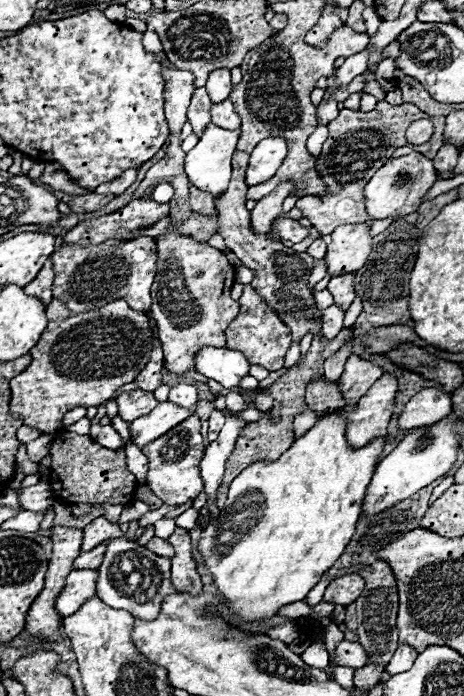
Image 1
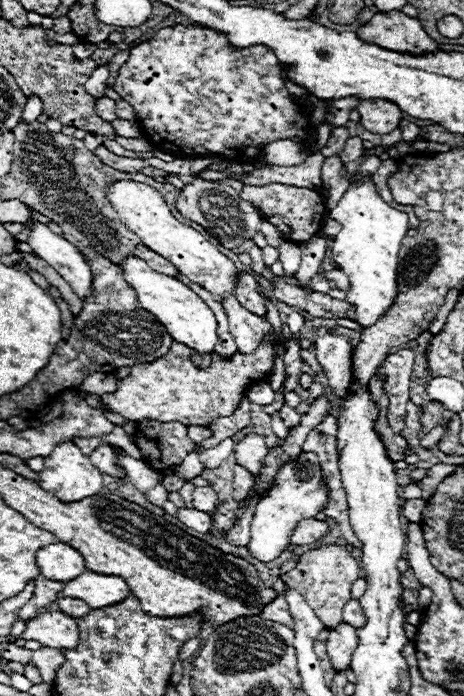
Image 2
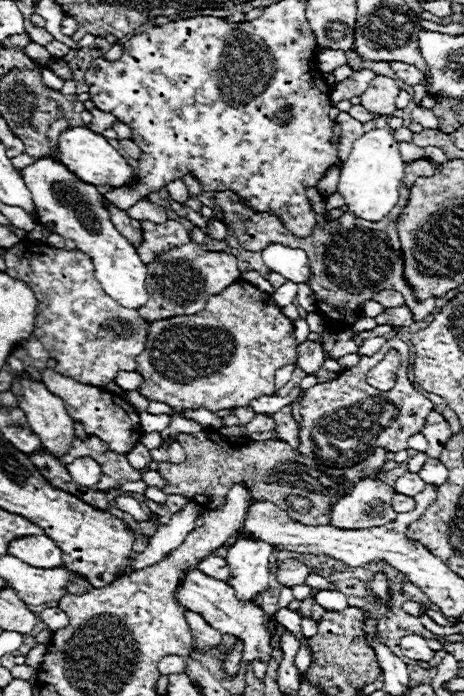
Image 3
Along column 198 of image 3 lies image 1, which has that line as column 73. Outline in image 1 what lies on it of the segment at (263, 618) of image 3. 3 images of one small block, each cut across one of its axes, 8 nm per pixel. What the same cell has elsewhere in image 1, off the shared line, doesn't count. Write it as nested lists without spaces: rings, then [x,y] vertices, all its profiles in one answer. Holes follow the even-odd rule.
[[[74,570],[72,574],[68,574],[66,584],[56,598],[56,608],[62,616],[74,614],[82,606],[82,602],[90,600],[96,594],[96,576],[96,570]]]

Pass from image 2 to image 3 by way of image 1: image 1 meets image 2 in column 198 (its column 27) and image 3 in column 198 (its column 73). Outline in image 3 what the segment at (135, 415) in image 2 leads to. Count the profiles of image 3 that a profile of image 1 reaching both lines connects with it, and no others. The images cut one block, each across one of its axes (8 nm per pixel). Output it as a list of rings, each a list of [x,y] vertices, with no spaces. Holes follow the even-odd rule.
[[[238,280],[220,294],[210,296],[204,310],[198,314],[152,322],[146,350],[138,356],[136,372],[144,378],[138,392],[148,400],[168,404],[178,412],[198,408],[218,412],[224,408],[248,406],[248,402],[258,396],[274,394],[274,372],[286,364],[296,364],[296,338],[292,322],[272,302],[270,294]]]

